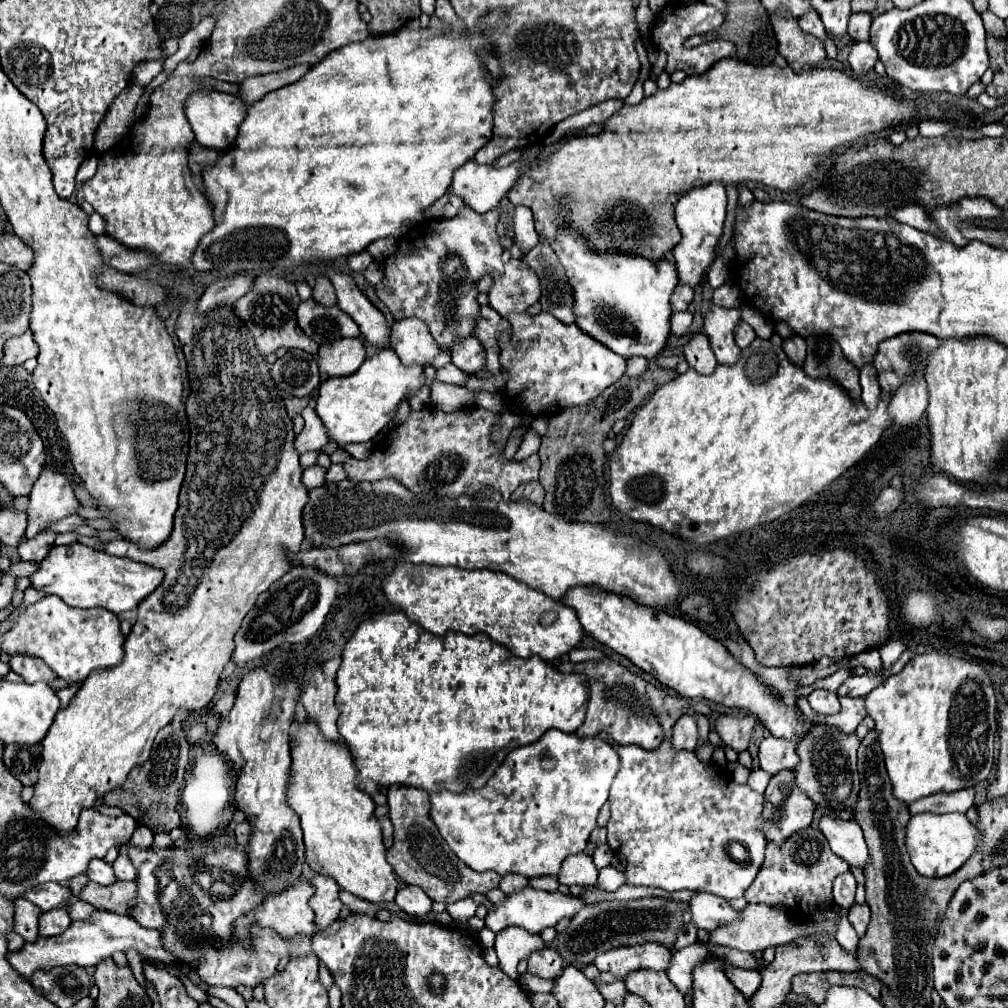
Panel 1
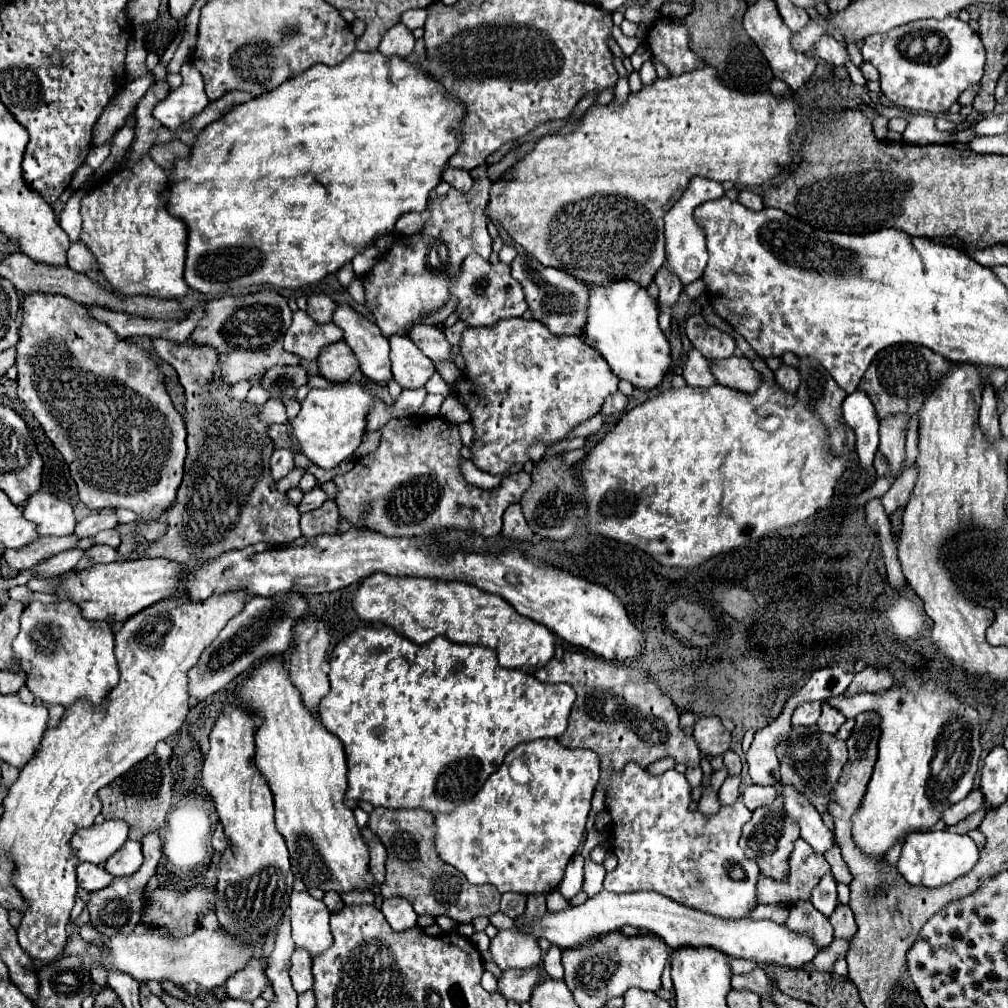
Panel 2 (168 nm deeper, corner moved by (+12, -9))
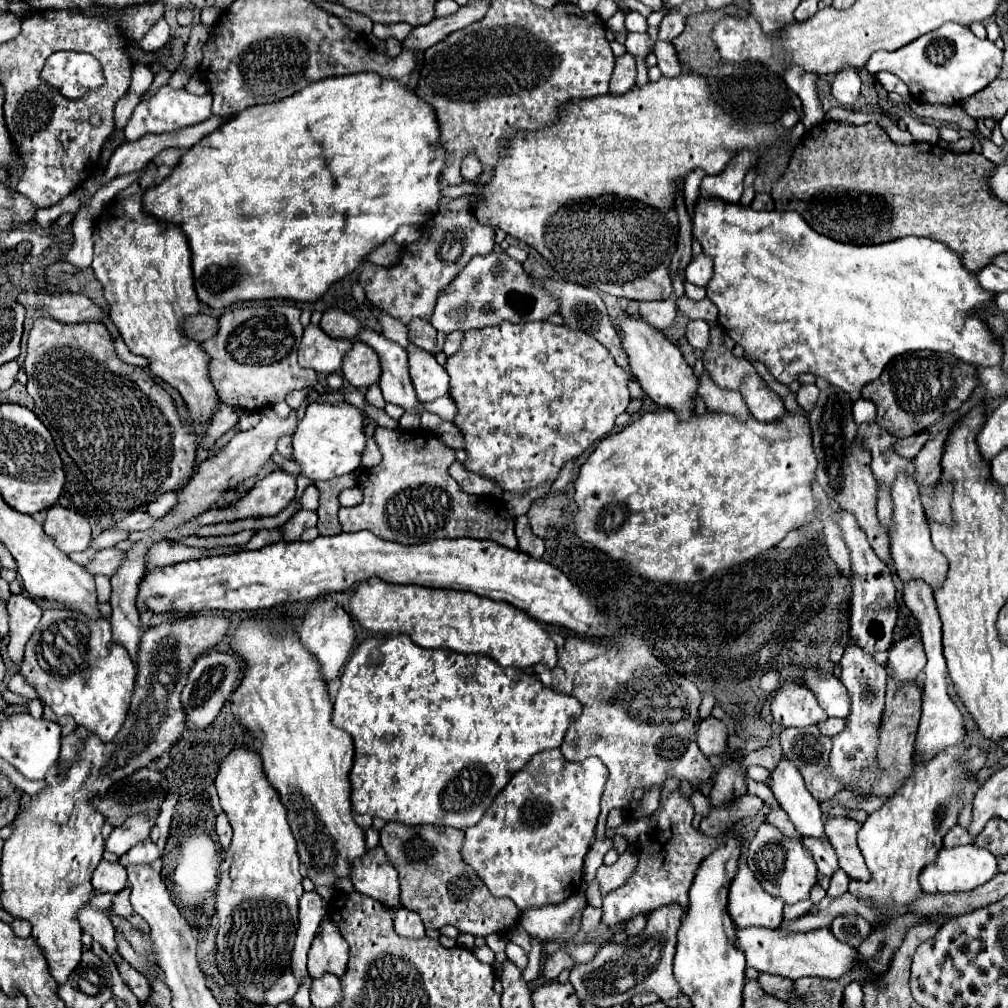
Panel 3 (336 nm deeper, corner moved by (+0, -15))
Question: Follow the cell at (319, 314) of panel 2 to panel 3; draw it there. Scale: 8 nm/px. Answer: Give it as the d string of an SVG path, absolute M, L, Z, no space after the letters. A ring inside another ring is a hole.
M330 307L324 311L324 317L320 321L320 327L330 335L330 337L336 337L336 339L354 339L356 333L360 331L360 321L338 309L338 307Z

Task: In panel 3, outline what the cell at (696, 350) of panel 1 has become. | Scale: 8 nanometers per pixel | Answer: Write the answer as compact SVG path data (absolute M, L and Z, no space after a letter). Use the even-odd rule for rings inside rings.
M702 373L700 379L698 379L698 395L704 399L704 403L706 403L706 407L710 411L734 413L738 419L746 419L748 413L750 413L744 399L742 399L742 395L738 391L718 387L708 377L708 373Z

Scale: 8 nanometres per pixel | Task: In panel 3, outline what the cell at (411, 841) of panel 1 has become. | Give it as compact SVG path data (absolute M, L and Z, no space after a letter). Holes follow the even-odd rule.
M394 821L380 829L380 845L400 877L400 905L416 911L426 929L454 925L460 933L470 933L474 937L504 933L518 921L520 909L512 899L494 897L476 871L462 861L462 841L464 833L452 827L412 827Z

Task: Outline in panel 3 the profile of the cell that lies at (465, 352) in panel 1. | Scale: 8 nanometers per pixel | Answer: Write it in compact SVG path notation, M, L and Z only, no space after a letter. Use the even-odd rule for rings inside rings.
M414 319L410 325L410 341L430 353L434 353L434 345L436 345L436 329L422 319Z

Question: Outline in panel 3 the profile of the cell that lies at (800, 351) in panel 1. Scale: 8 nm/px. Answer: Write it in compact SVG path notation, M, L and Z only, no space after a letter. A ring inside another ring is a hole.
M806 383L798 389L796 393L796 399L798 399L798 405L804 409L804 411L810 411L818 399L818 387L814 383Z

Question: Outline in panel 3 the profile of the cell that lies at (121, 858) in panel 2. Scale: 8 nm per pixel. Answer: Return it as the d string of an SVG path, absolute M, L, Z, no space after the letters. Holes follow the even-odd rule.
M144 839L120 857L120 865L152 865L156 859L160 859L158 847L150 839Z

